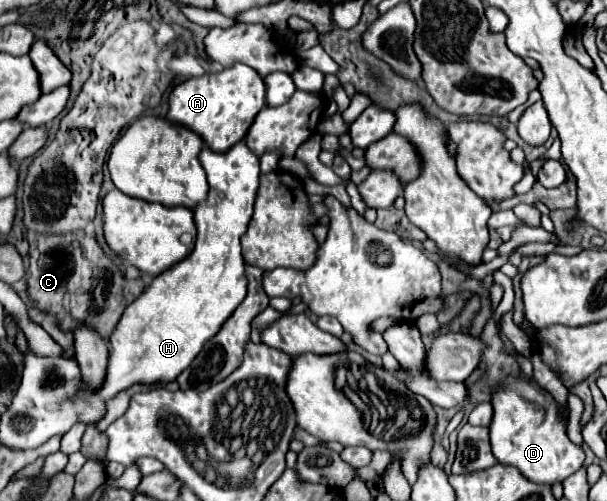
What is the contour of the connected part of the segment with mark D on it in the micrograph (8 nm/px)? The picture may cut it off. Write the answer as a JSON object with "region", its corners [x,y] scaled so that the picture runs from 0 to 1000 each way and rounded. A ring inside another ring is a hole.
{"region":[[[860,745],[837,749],[827,768],[811,780],[807,804],[814,816],[807,844],[807,884],[824,924],[847,928],[880,964],[906,968],[929,960],[956,936],[956,924],[962,924],[962,900],[956,888],[936,876],[936,836],[923,832],[923,824],[936,824],[936,812],[923,808],[880,756],[870,756]]]}

